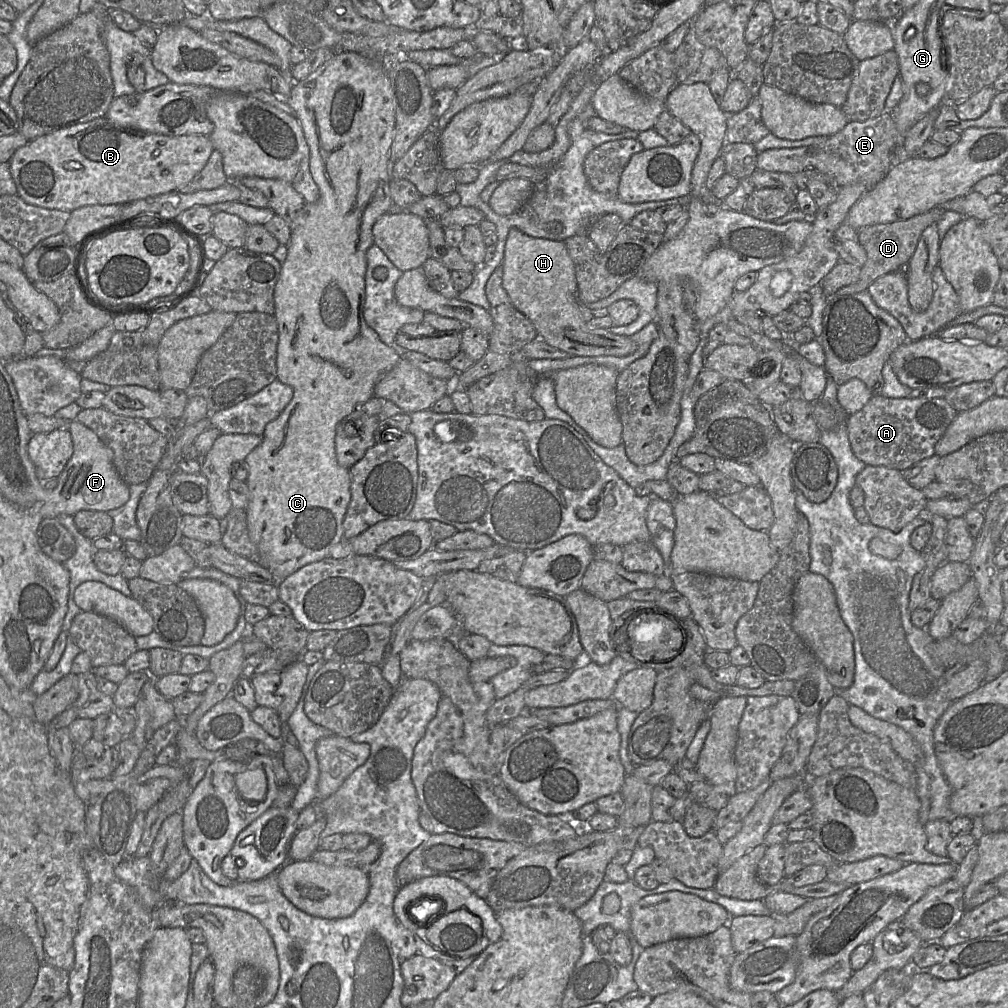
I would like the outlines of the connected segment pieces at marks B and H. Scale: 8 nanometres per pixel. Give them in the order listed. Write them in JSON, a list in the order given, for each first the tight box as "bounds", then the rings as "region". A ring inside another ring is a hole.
[{"bounds":[9,117,213,212],"region":[[[99,117],[29,141],[14,152],[9,163],[17,194],[26,203],[71,212],[87,205],[126,204],[149,196],[177,191],[204,168],[213,150],[209,136],[167,136],[135,131],[120,127],[107,117]]]},{"bounds":[502,228,637,356],"region":[[[518,228],[509,232],[502,261],[502,286],[514,307],[524,314],[535,326],[538,337],[547,344],[569,353],[572,356],[627,356],[637,346],[630,336],[617,335],[609,329],[591,329],[581,317],[582,305],[576,297],[577,281],[575,265],[564,241],[548,240],[527,235]]]}]

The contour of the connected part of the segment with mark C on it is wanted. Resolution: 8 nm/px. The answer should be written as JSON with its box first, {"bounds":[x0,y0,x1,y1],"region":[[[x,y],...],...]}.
{"bounds":[245,51,400,582],"region":[[[337,51],[330,59],[305,79],[294,82],[291,92],[285,98],[299,120],[304,138],[309,147],[309,170],[318,186],[319,198],[314,203],[305,203],[294,220],[291,237],[287,245],[287,256],[281,264],[280,276],[275,284],[274,317],[278,326],[278,343],[276,350],[277,379],[293,389],[293,397],[277,418],[270,421],[262,434],[260,444],[245,458],[248,465],[246,483],[249,490],[249,503],[246,508],[247,528],[250,540],[259,552],[259,565],[266,568],[278,582],[296,572],[301,567],[329,557],[330,550],[343,537],[343,519],[351,499],[349,469],[342,467],[336,458],[335,435],[340,420],[350,414],[360,404],[374,396],[374,388],[380,378],[391,370],[400,360],[395,348],[381,341],[378,334],[370,328],[363,318],[365,301],[365,273],[367,269],[366,251],[374,245],[372,227],[379,217],[389,212],[393,201],[389,190],[390,167],[389,151],[395,132],[394,94],[386,67],[382,61],[372,60],[364,55]]]}

